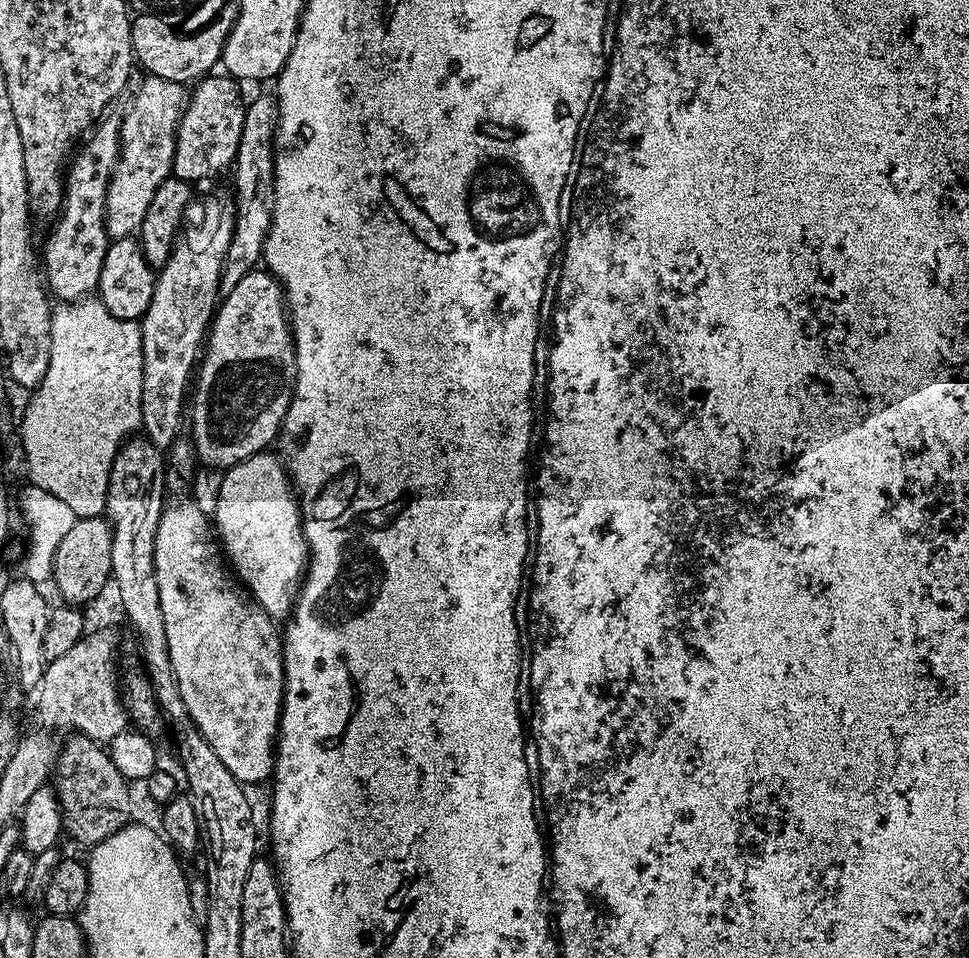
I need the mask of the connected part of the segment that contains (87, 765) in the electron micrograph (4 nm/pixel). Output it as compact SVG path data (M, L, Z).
M74 734L68 742L68 776L57 775L54 780L54 789L60 801L60 812L63 820L63 831L76 844L91 846L110 838L119 828L129 823L132 812L132 796L128 793L129 781L120 773L120 768L114 766L111 756L97 741L88 736Z

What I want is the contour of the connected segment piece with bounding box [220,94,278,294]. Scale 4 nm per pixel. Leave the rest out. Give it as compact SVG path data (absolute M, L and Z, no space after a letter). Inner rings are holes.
M275 95L256 96L247 101L242 122L242 138L238 138L238 154L236 162L231 169L234 191L234 203L236 205L236 217L234 218L234 230L230 238L230 246L226 250L226 258L220 275L220 291L227 294L246 278L246 274L253 271L261 263L264 255L264 243L270 230L272 221L272 195L274 194L274 158L276 157L276 123L278 122L278 106Z

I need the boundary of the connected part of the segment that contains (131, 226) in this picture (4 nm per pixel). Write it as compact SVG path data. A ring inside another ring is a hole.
M145 75L128 113L123 113L120 122L120 157L116 163L116 169L112 175L110 186L106 190L106 214L104 221L108 227L108 235L112 238L128 238L139 229L142 218L146 218L146 210L158 191L158 186L166 182L166 178L172 175L172 163L174 162L174 146L176 145L176 131L180 125L180 119L188 105L189 89L178 82L170 82L170 78L158 78Z

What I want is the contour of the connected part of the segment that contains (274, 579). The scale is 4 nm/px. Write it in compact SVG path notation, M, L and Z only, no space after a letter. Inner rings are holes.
M265 450L257 456L246 458L242 462L238 462L234 467L227 469L222 475L222 490L218 490L218 506L216 507L216 515L214 517L214 528L218 533L219 543L222 545L222 551L226 557L227 563L230 565L231 571L238 577L239 583L250 593L255 603L267 610L268 615L273 618L287 617L291 613L294 597L301 587L302 577L306 571L306 565L310 560L310 549L308 543L304 540L306 531L305 525L300 518L300 501L294 491L294 485L288 475L288 470L284 466L283 459L279 455L273 454L271 451Z

